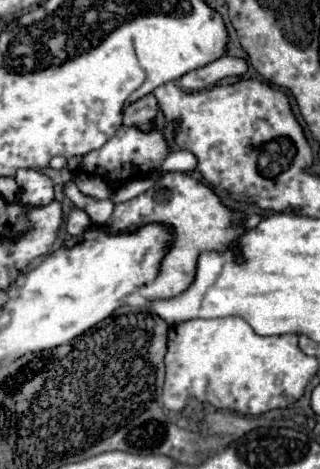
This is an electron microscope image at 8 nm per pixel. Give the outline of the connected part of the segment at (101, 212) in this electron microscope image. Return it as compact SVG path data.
M68 182L64 186L64 194L74 202L74 206L84 210L90 216L90 220L96 224L106 224L114 212L114 204L110 200L98 200L98 198L86 196L76 188L74 182Z

